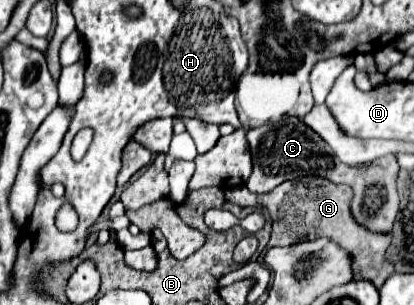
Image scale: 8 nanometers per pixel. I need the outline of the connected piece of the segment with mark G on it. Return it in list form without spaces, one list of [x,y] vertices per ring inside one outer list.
[[[305,177],[295,183],[285,181],[265,195],[255,195],[245,185],[227,189],[225,195],[235,205],[265,207],[269,211],[273,229],[271,229],[271,239],[267,243],[267,249],[327,237],[335,241],[341,249],[351,253],[355,281],[367,279],[379,289],[387,281],[387,277],[393,273],[393,265],[385,259],[385,249],[391,243],[391,233],[369,233],[367,229],[363,229],[363,225],[355,221],[355,217],[351,217],[353,191],[349,185],[335,185],[323,177]]]

